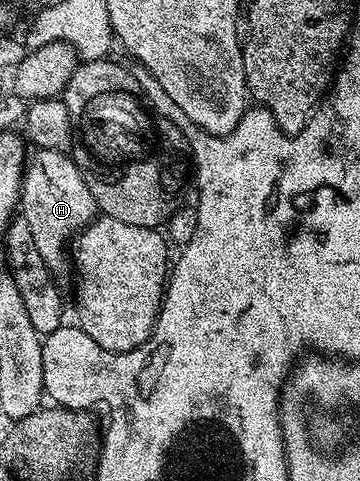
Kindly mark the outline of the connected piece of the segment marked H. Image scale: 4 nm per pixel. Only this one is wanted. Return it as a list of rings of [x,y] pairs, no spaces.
[[[40,150],[34,154],[23,172],[23,186],[19,192],[21,218],[29,225],[37,253],[41,253],[48,270],[53,276],[61,277],[69,271],[69,244],[96,218],[97,208],[89,185],[85,185],[81,167],[70,159],[70,154]]]

